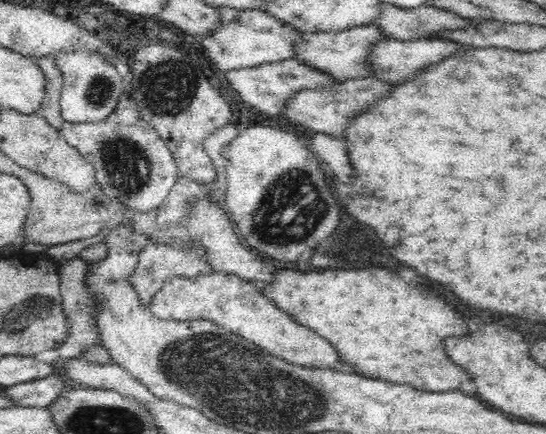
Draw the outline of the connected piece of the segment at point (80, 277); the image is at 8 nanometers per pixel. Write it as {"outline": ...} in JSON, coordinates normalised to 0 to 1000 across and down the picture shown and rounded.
{"outline":[[[132,594],[132,601],[114,597],[110,615],[114,615],[114,680],[117,687],[117,714],[125,726],[125,742],[130,744],[132,767],[114,800],[103,800],[99,809],[84,809],[79,816],[62,818],[73,832],[84,836],[110,836],[114,832],[132,832],[132,827],[152,827],[158,809],[168,809],[172,800],[190,800],[187,783],[187,760],[179,751],[179,735],[185,726],[185,694],[176,687],[172,673],[165,673],[161,659],[161,634],[168,624],[168,613],[152,597]]]}

